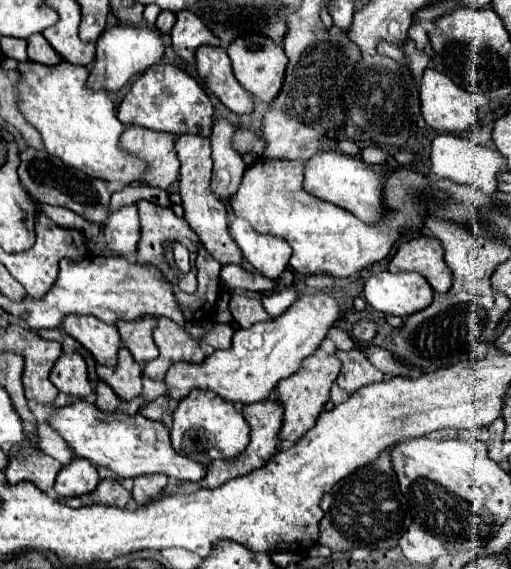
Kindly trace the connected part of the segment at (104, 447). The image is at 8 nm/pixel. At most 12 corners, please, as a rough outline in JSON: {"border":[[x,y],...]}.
{"border":[[77,400],[47,424],[75,456],[121,478],[197,482],[169,430]]}

